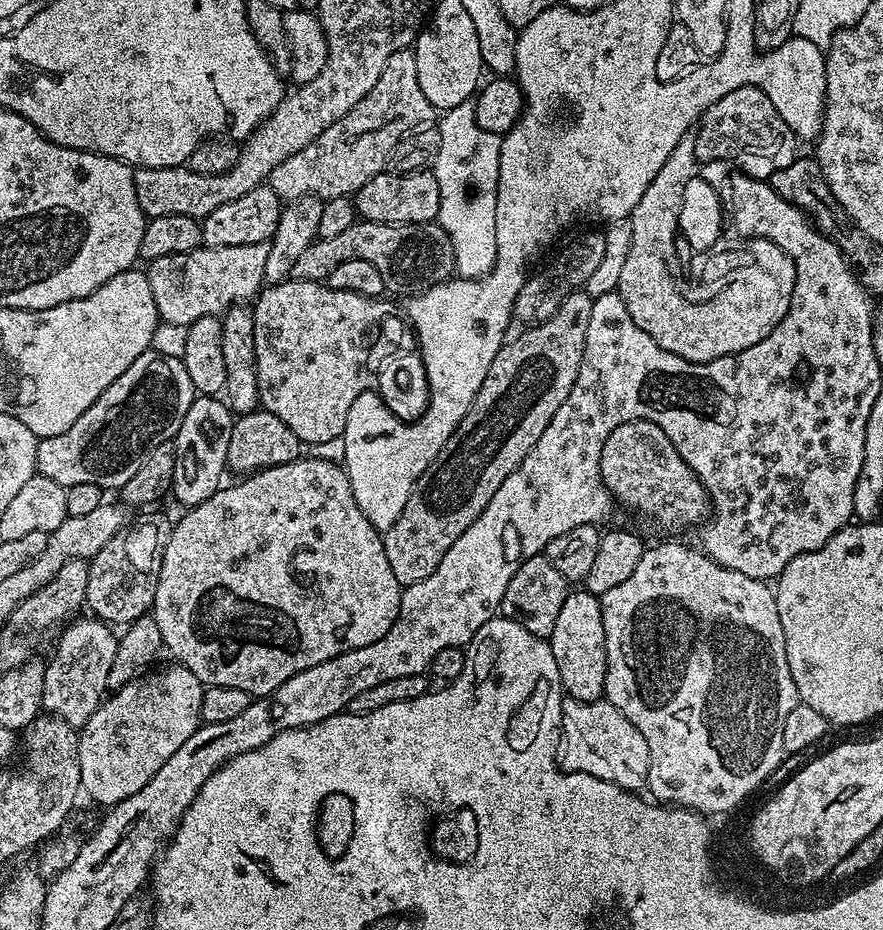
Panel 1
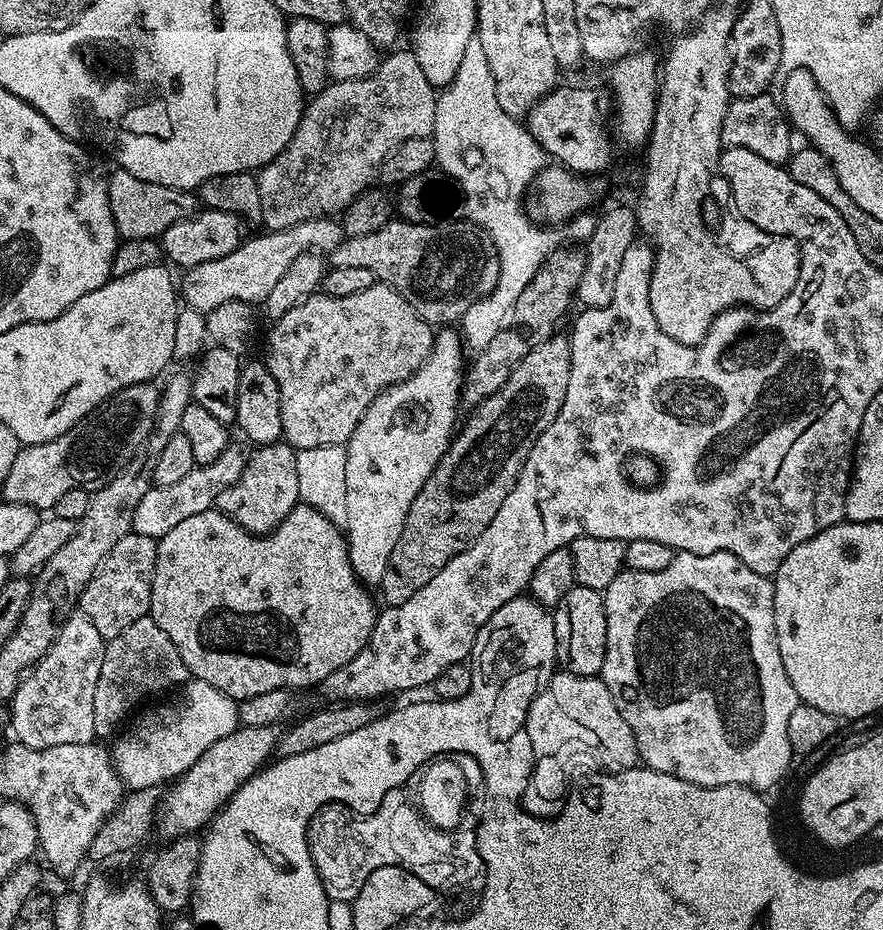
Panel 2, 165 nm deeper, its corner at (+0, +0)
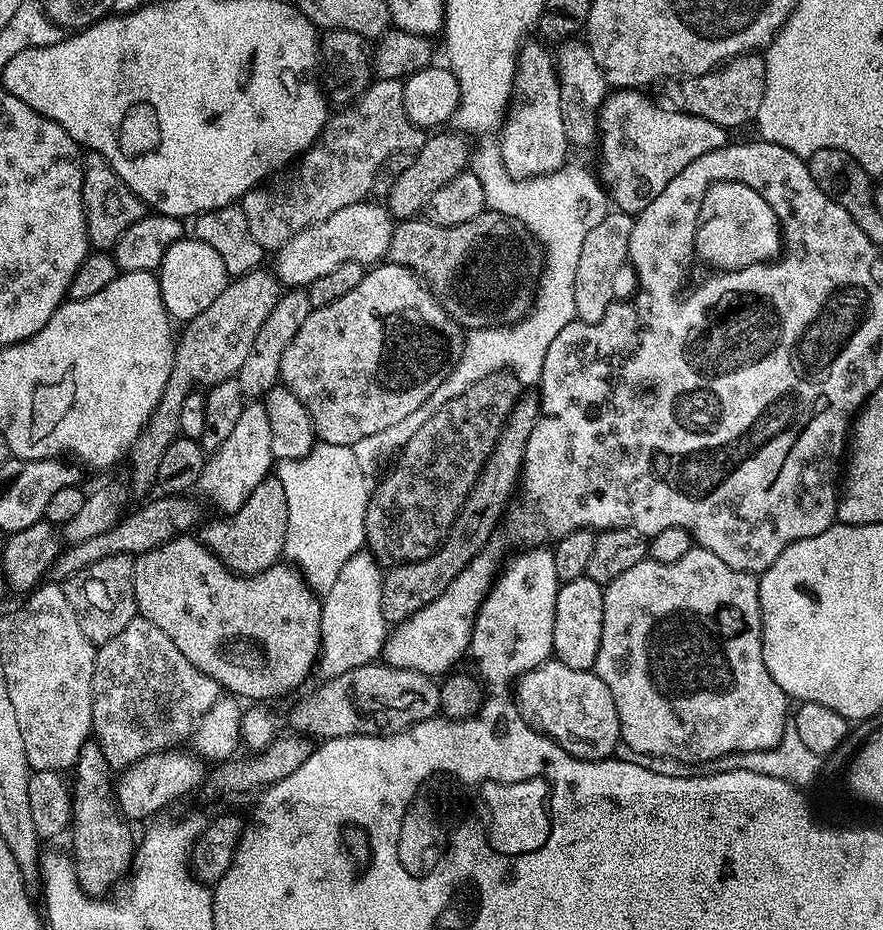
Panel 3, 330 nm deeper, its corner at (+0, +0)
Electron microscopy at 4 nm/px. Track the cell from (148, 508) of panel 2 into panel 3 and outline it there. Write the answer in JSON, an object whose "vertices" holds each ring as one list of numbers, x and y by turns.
{"vertices":[[245,403,242,418,234,425,234,434,222,442,222,446,205,459,200,475,198,492,212,504,221,508,221,513,231,514,238,511,242,502,254,494,254,486,270,475,274,468,274,457,270,450,270,418,266,418,263,403]]}

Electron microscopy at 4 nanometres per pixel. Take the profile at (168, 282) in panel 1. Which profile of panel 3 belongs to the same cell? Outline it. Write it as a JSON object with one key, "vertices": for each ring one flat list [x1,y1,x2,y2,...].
{"vertices":[[361,202,354,206,342,206,342,210,334,210,328,220,311,224,280,247,275,253,276,277,280,279,281,285,300,290,314,282,314,278,322,278,322,274,342,266,342,262,375,265,387,257,393,227,394,217,383,203]]}

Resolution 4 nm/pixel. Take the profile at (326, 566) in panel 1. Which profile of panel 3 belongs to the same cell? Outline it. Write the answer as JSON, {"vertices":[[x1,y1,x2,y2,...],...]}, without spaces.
{"vertices":[[192,534,178,536,175,540,166,542,154,550,144,552,141,556,135,557,135,561,134,598,136,599,137,613,143,619,154,622,154,626,158,626,158,630,163,630,170,637,170,642,174,642,174,646,178,646,178,650,182,650,182,654,186,654,186,658,190,658,190,662,194,662,194,666,198,666,198,670,202,670,204,674,210,674,210,678,214,678,225,693,236,698,243,698,245,701,248,699,248,702,269,702,268,700,274,699,275,696,282,696,291,688,298,687,303,682,304,675,311,668,313,671,320,655,320,605,322,602,317,593,305,583,304,577,295,567,284,562,277,562,273,568,259,572,257,576,238,576,235,572,231,572,199,538]]}

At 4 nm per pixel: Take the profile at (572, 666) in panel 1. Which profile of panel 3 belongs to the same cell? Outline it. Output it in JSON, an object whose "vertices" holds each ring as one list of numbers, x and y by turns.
{"vertices":[[588,575,565,580,556,589,554,606,554,642,552,650,555,659,561,660,570,670,593,671,598,658,598,646,602,642,602,606,604,589]]}

